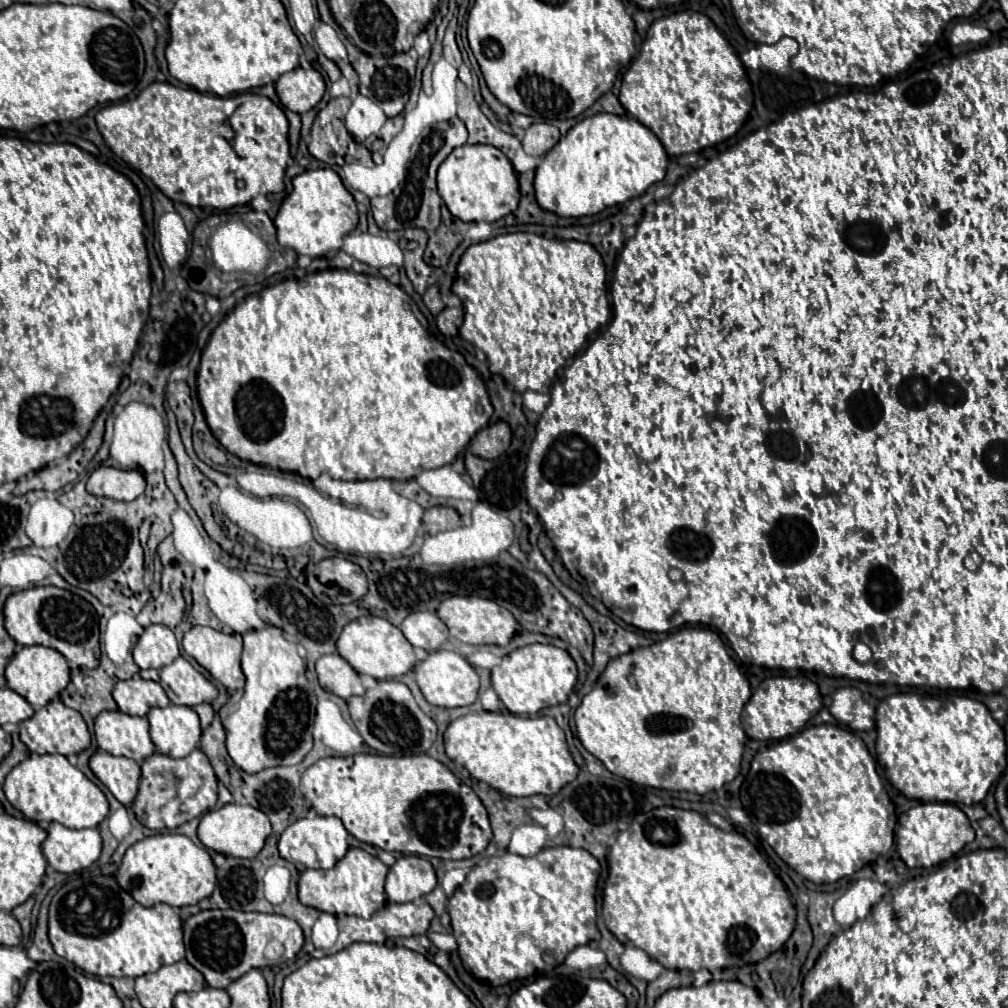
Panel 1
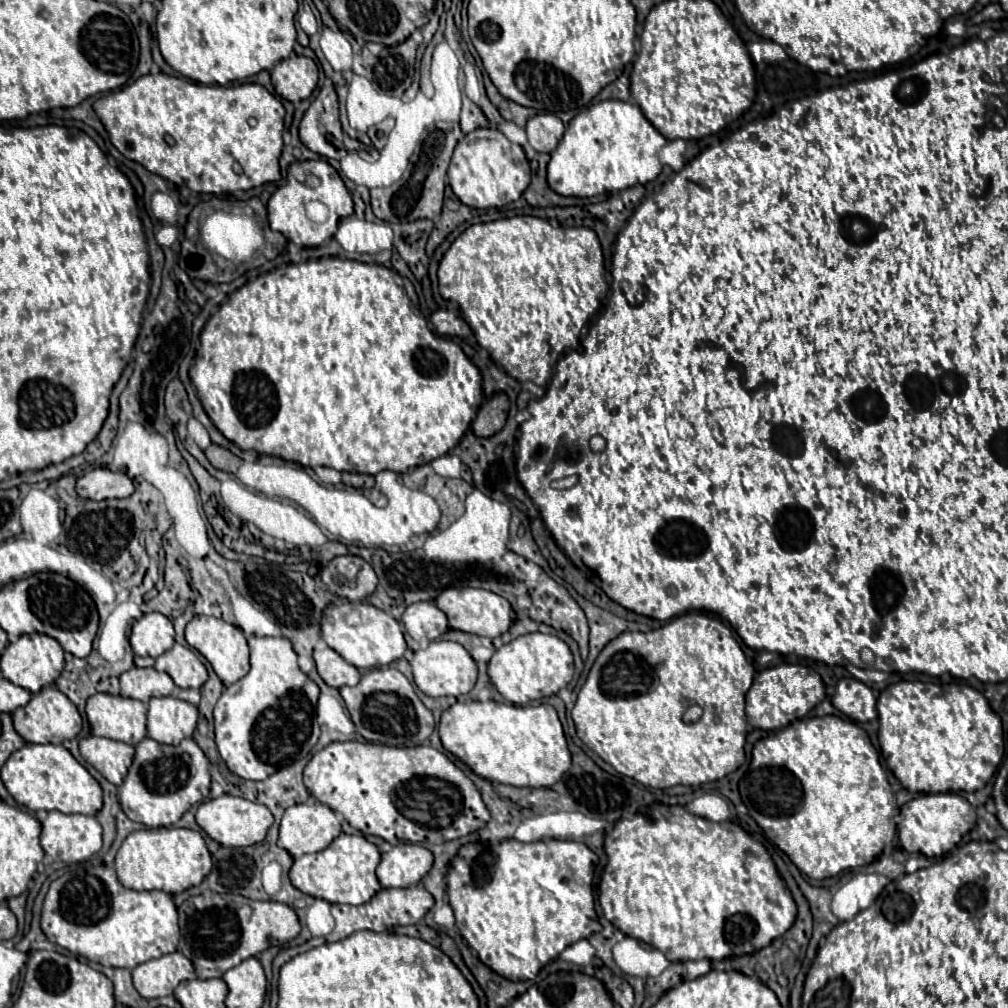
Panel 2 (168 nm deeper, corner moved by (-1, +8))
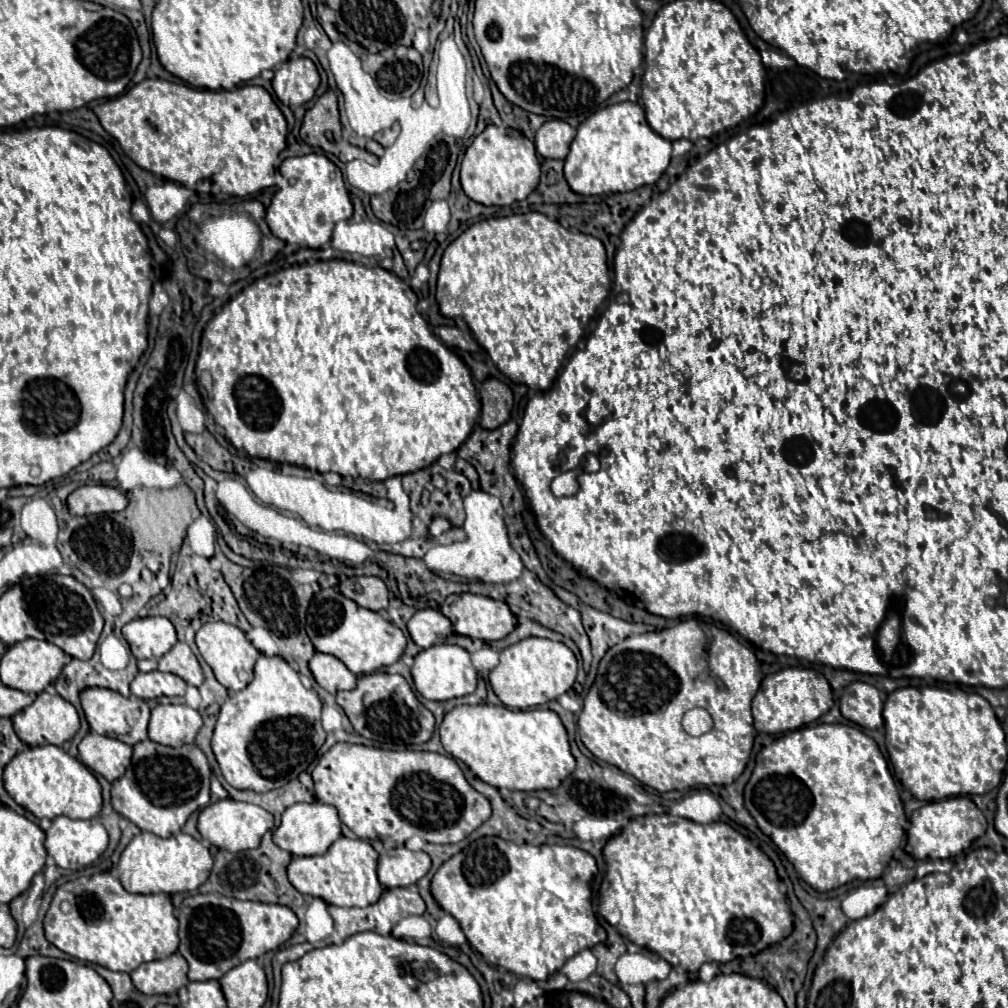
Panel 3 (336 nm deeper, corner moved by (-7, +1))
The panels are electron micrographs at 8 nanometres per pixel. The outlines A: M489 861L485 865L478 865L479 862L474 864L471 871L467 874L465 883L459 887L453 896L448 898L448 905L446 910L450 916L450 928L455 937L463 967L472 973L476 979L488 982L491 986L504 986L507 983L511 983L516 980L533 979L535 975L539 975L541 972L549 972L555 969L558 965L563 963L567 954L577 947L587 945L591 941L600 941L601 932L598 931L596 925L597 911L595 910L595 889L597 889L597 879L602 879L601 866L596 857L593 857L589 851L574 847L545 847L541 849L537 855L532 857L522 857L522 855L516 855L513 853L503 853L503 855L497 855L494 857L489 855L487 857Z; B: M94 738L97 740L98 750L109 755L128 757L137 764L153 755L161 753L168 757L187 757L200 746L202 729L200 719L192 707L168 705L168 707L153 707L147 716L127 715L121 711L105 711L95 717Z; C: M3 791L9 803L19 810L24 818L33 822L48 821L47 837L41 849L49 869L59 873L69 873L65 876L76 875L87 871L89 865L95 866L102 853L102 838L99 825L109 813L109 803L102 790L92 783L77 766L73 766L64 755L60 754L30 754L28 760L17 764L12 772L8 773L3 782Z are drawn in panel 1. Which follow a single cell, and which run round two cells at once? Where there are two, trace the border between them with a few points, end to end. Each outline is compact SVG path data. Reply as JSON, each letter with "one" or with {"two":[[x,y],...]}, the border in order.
{"A":"one","B":{"two":[[146,716],[148,733],[155,752]]},"C":{"two":[[49,824],[55,821],[68,828],[98,828]]}}

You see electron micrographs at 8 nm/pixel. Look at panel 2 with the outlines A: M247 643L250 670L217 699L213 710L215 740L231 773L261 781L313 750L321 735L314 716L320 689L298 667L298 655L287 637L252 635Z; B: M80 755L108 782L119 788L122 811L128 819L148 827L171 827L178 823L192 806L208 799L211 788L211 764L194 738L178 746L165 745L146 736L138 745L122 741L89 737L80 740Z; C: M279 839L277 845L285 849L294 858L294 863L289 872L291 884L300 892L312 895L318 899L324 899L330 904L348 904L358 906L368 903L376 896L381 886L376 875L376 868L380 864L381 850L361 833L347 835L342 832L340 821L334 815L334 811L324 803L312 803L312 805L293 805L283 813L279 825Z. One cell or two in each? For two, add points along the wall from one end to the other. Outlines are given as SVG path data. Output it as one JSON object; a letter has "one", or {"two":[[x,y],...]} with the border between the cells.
{"A":"one","B":{"two":[[135,746],[133,761],[119,788]]},"C":{"two":[[342,833],[338,834],[322,850],[305,853],[294,859]]}}

